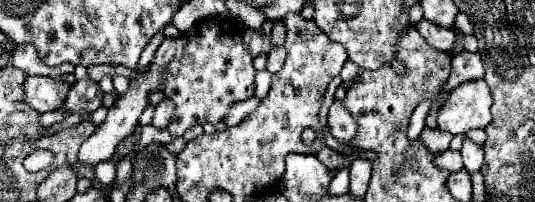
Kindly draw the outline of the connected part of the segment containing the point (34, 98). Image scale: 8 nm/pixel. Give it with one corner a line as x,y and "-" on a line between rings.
29,77
27,83
23,83
23,99
35,107
39,113
55,111
63,99
69,93
69,85
61,79
51,79
51,77

